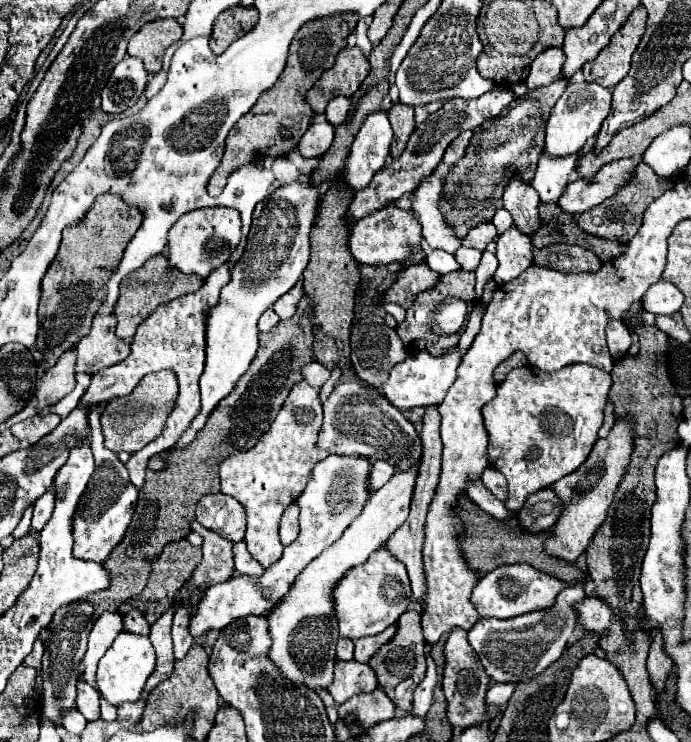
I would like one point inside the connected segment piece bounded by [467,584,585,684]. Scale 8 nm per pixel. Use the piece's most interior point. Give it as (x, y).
(512, 649)

